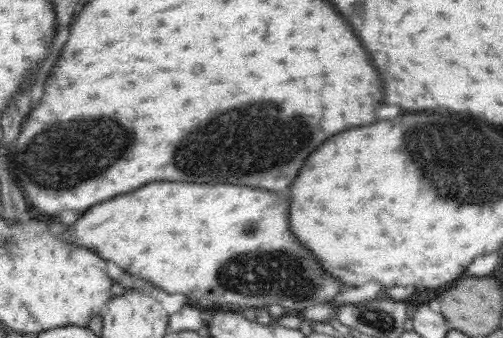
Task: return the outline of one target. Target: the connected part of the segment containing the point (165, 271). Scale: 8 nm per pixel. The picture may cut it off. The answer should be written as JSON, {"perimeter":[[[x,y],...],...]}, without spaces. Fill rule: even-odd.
{"perimeter":[[[153,182],[147,184],[143,188],[135,189],[133,194],[123,194],[121,198],[113,198],[109,202],[97,204],[91,208],[91,214],[85,212],[81,220],[77,220],[77,224],[71,224],[64,232],[64,237],[82,247],[91,248],[97,246],[101,250],[101,254],[109,260],[113,260],[115,264],[119,264],[124,271],[136,275],[151,284],[162,288],[169,294],[185,294],[189,303],[192,300],[201,300],[205,298],[207,302],[217,302],[217,304],[241,304],[241,308],[246,306],[254,306],[257,310],[266,308],[269,304],[281,304],[289,300],[293,304],[301,304],[301,302],[311,302],[311,304],[321,304],[321,302],[329,302],[337,296],[337,292],[341,292],[343,284],[339,280],[335,280],[331,274],[325,274],[317,262],[317,258],[313,258],[313,254],[309,254],[307,248],[303,248],[297,238],[291,234],[289,230],[289,199],[285,196],[277,196],[273,192],[267,190],[257,190],[257,188],[249,188],[249,186],[231,186],[231,184],[191,184],[191,182]]]}

